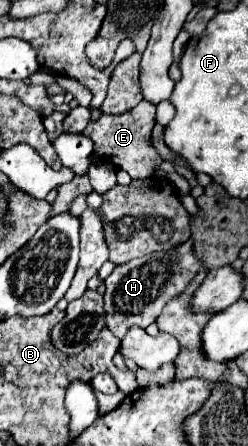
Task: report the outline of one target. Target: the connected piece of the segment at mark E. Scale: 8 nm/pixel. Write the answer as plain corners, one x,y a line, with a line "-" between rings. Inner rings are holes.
142,100
130,112
124,112
118,116
102,114
98,122
90,122
84,132
88,132
88,136
94,140
94,154
98,158
110,160
116,168
126,170
132,178
150,178
154,168
162,164
162,158
150,140
154,124
156,124
156,106

